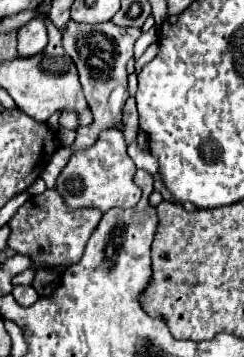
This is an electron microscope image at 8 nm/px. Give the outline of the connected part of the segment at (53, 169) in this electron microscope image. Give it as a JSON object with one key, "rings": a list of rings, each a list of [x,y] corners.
{"rings":[[[73,20],[67,22],[67,26],[63,30],[63,48],[73,58],[73,62],[79,70],[83,94],[93,112],[93,122],[89,126],[81,126],[77,130],[77,138],[71,146],[59,148],[59,152],[55,152],[55,156],[51,158],[51,164],[47,164],[47,168],[43,170],[43,176],[41,176],[47,184],[47,188],[55,188],[55,180],[61,174],[61,170],[67,166],[71,154],[75,154],[77,150],[91,148],[103,130],[115,128],[121,122],[123,104],[129,98],[127,62],[133,58],[133,46],[139,36],[141,36],[141,28],[121,28],[121,26],[115,26],[113,22],[103,22],[103,24],[93,24],[93,26],[79,24]]]}

